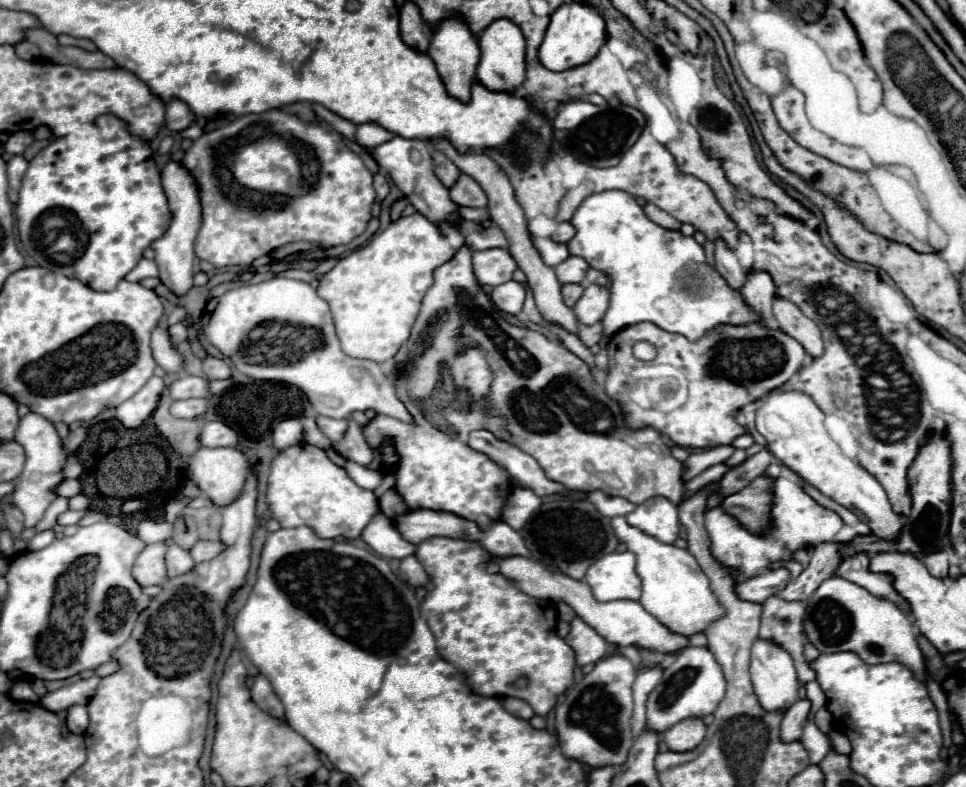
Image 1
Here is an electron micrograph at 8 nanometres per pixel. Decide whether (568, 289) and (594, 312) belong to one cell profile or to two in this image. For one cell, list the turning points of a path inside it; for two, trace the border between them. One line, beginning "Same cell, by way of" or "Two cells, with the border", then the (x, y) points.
Two cells, with the border (572, 307), (575, 306), (577, 300), (579, 300), (579, 298), (583, 295), (584, 284)

